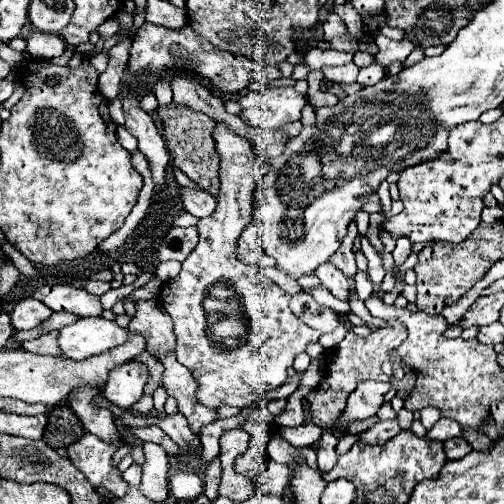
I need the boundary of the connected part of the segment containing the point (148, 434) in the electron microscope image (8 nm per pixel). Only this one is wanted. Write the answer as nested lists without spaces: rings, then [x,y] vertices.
[[[150,426],[145,428],[138,427],[124,427],[124,431],[134,437],[134,439],[140,439],[140,441],[152,441],[152,443],[158,443],[162,445],[168,453],[184,453],[184,449],[180,449],[176,443],[172,443],[168,439],[168,435],[164,435],[164,432],[158,426]]]

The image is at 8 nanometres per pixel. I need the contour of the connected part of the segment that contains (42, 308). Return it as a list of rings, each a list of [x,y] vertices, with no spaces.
[[[26,297],[16,301],[12,313],[10,313],[10,323],[16,331],[22,329],[32,329],[38,327],[42,321],[46,321],[52,315],[52,309],[48,309],[44,303],[40,303],[38,299]]]

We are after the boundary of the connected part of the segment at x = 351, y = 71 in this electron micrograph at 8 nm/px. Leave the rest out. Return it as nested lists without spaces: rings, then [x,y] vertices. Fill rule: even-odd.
[[[348,63],[342,67],[322,67],[322,73],[326,79],[336,83],[354,83],[358,75],[358,67],[354,63]]]

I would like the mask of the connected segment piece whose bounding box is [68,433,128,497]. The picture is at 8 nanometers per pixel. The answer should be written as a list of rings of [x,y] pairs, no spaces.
[[[86,433],[80,441],[68,447],[68,457],[94,487],[102,485],[116,497],[124,497],[128,483],[122,479],[118,469],[112,467],[112,455],[122,445],[124,439],[122,443],[116,441],[110,445],[100,441],[96,435]]]

